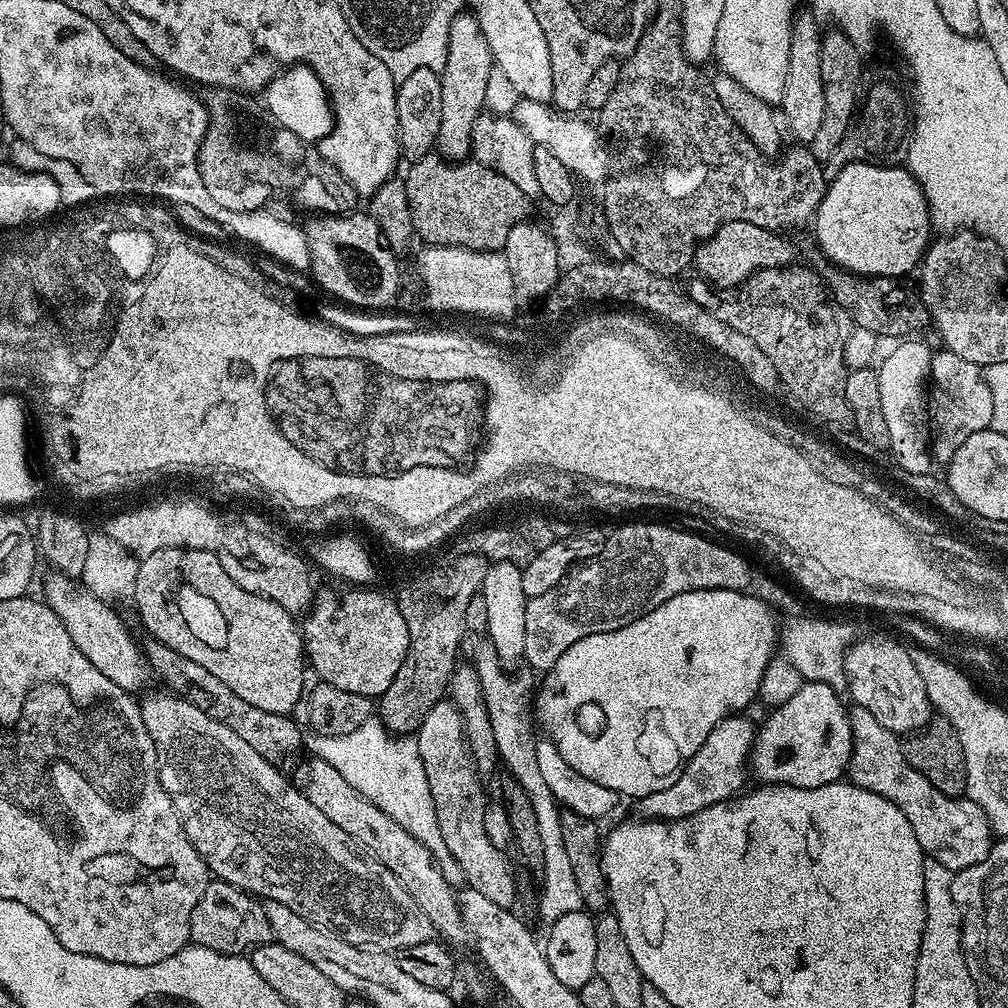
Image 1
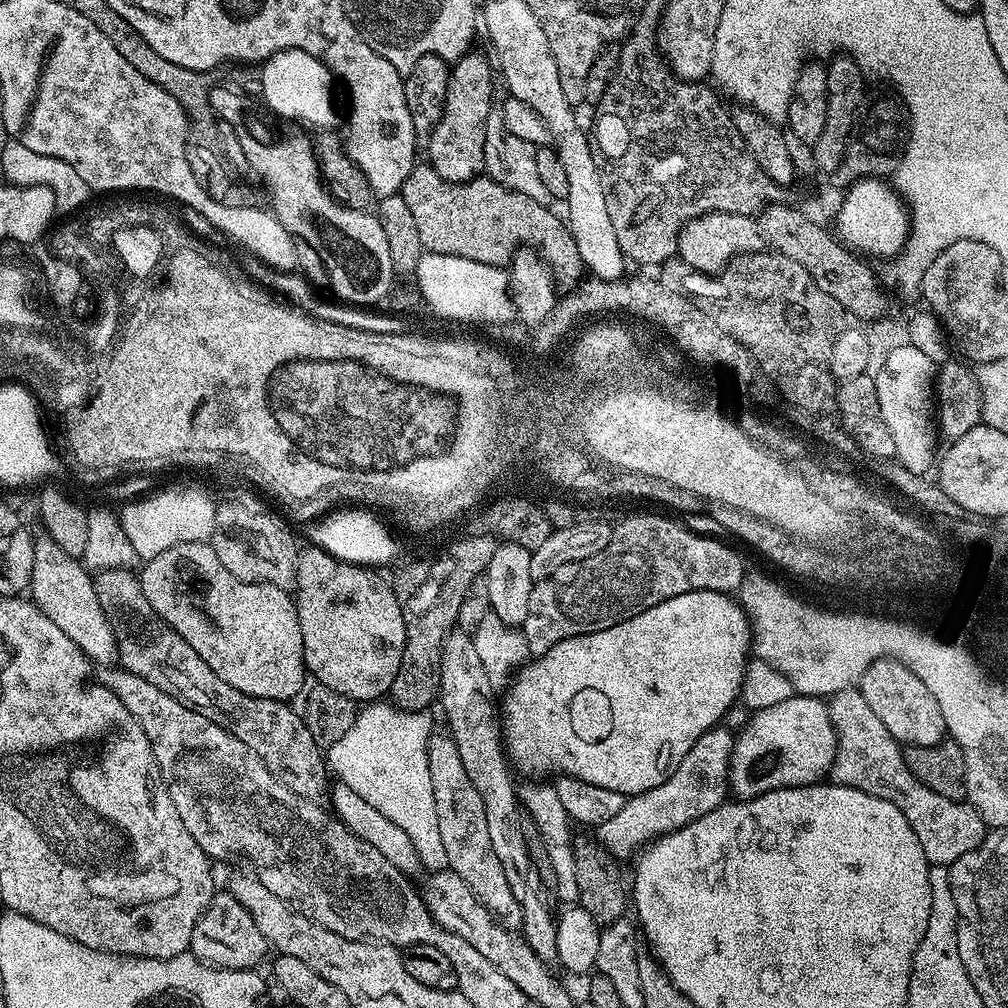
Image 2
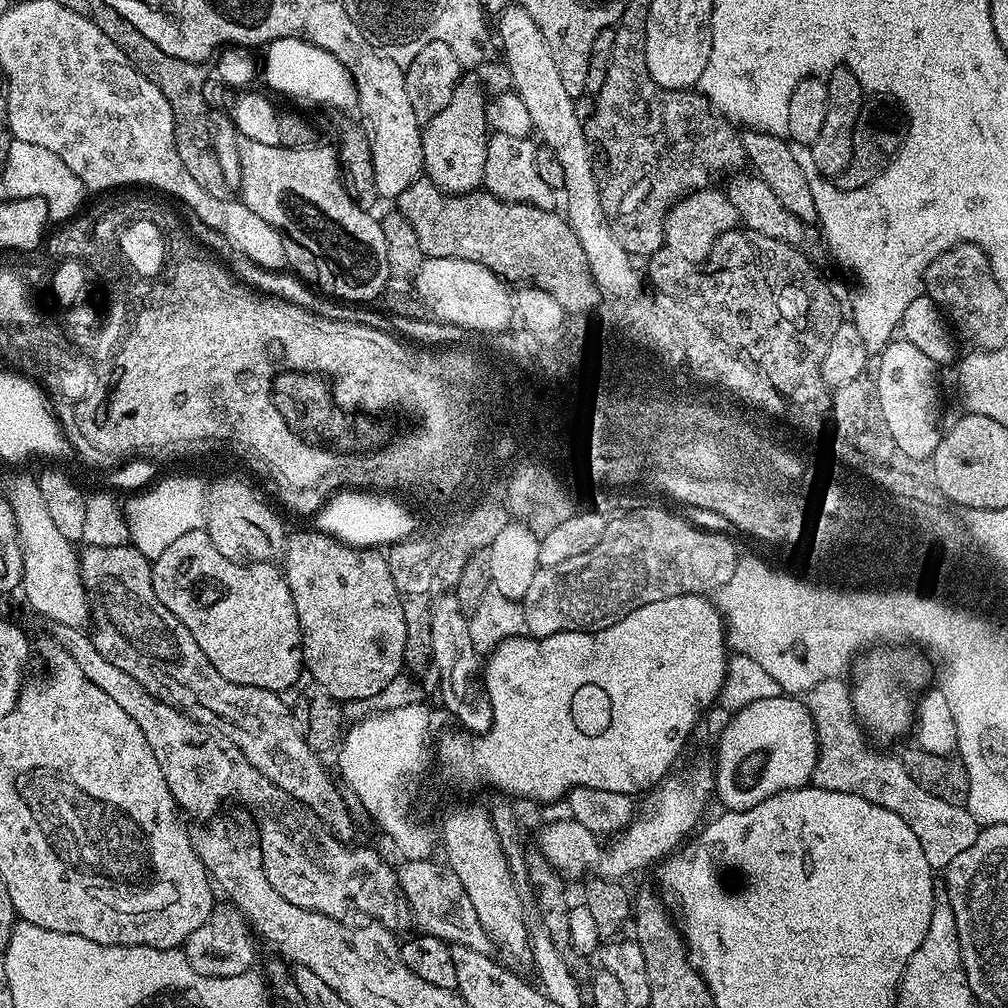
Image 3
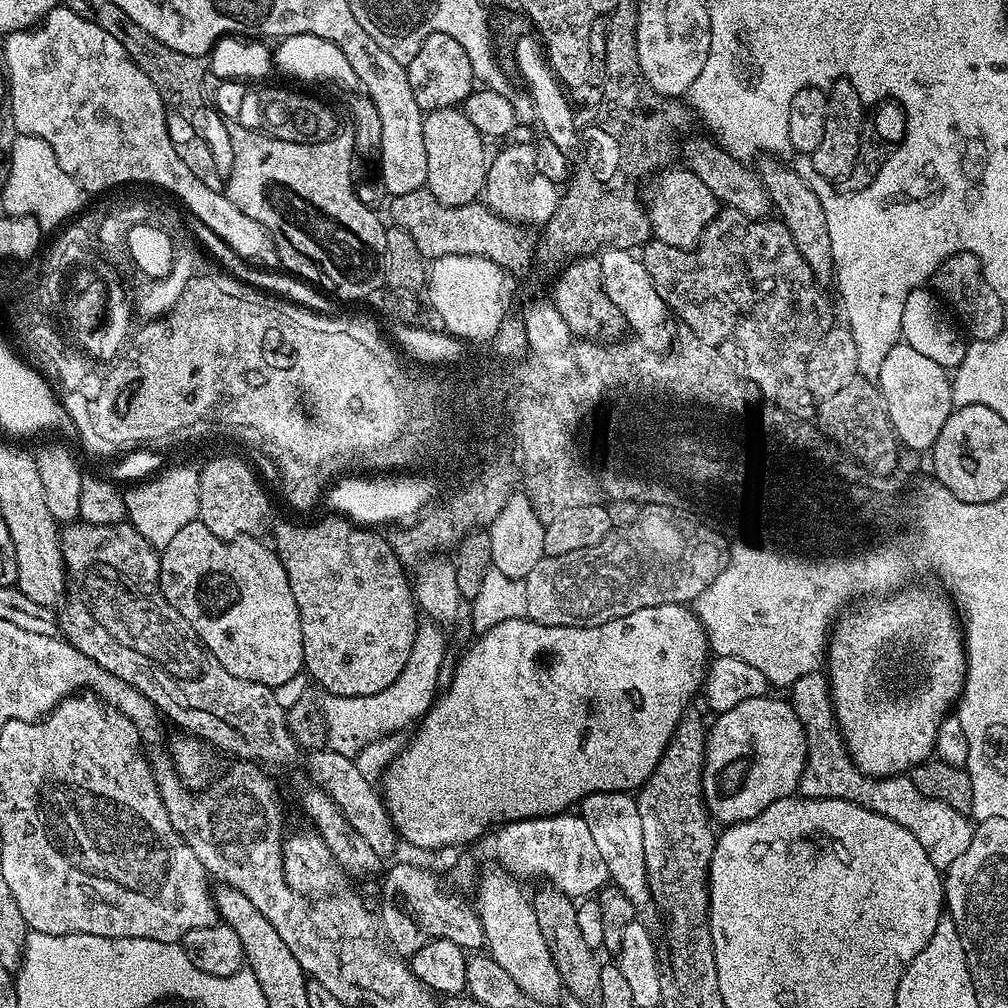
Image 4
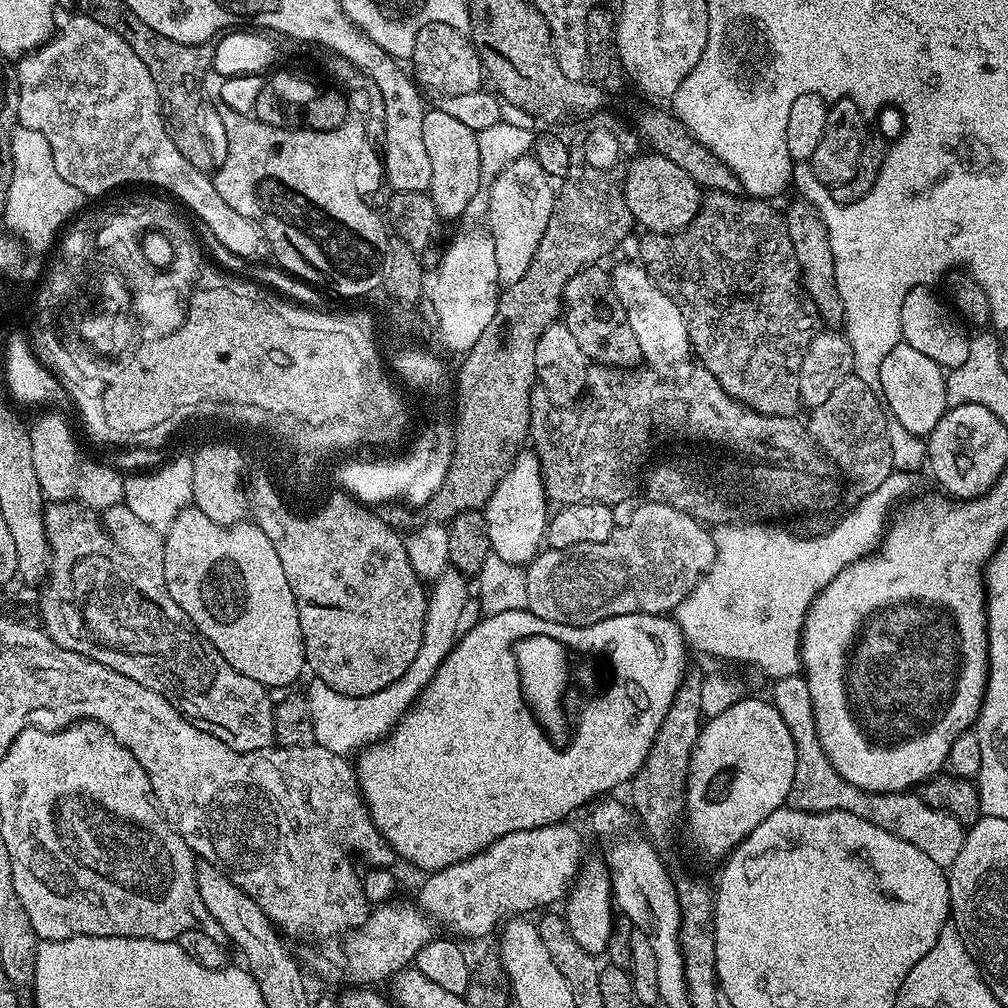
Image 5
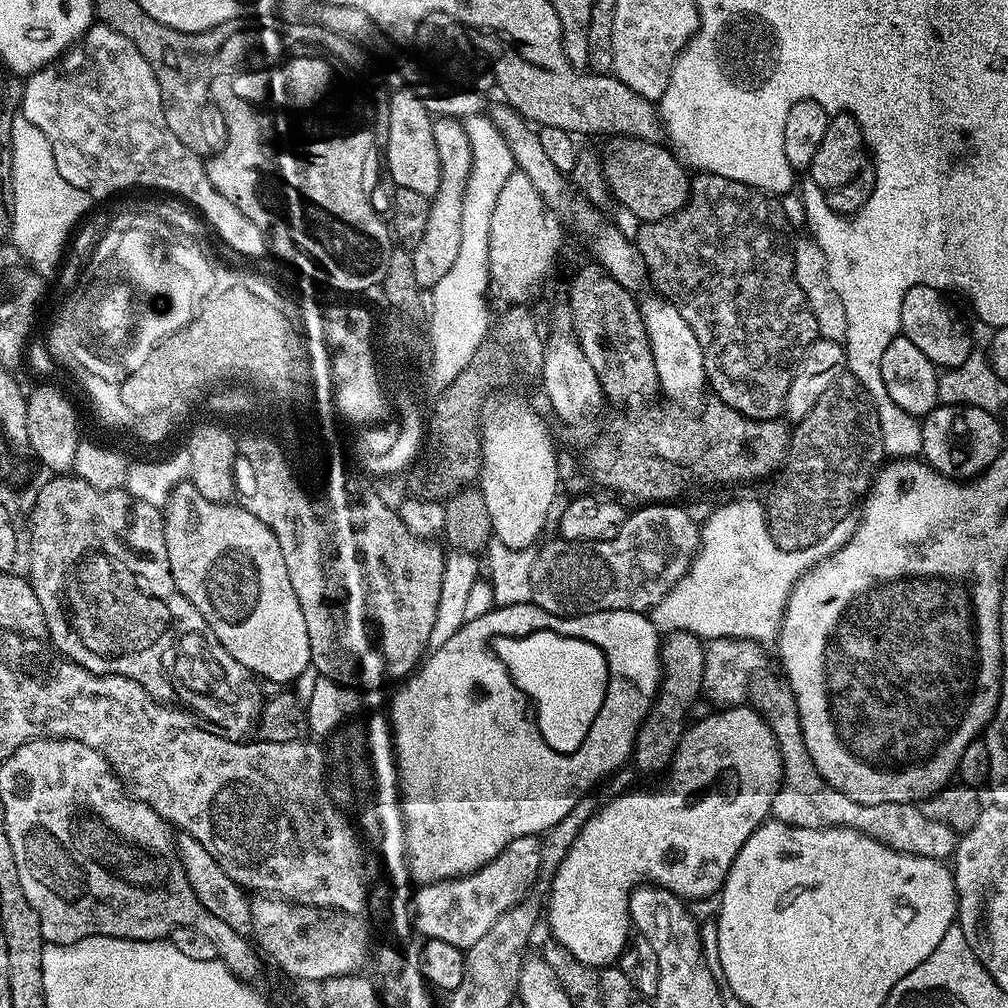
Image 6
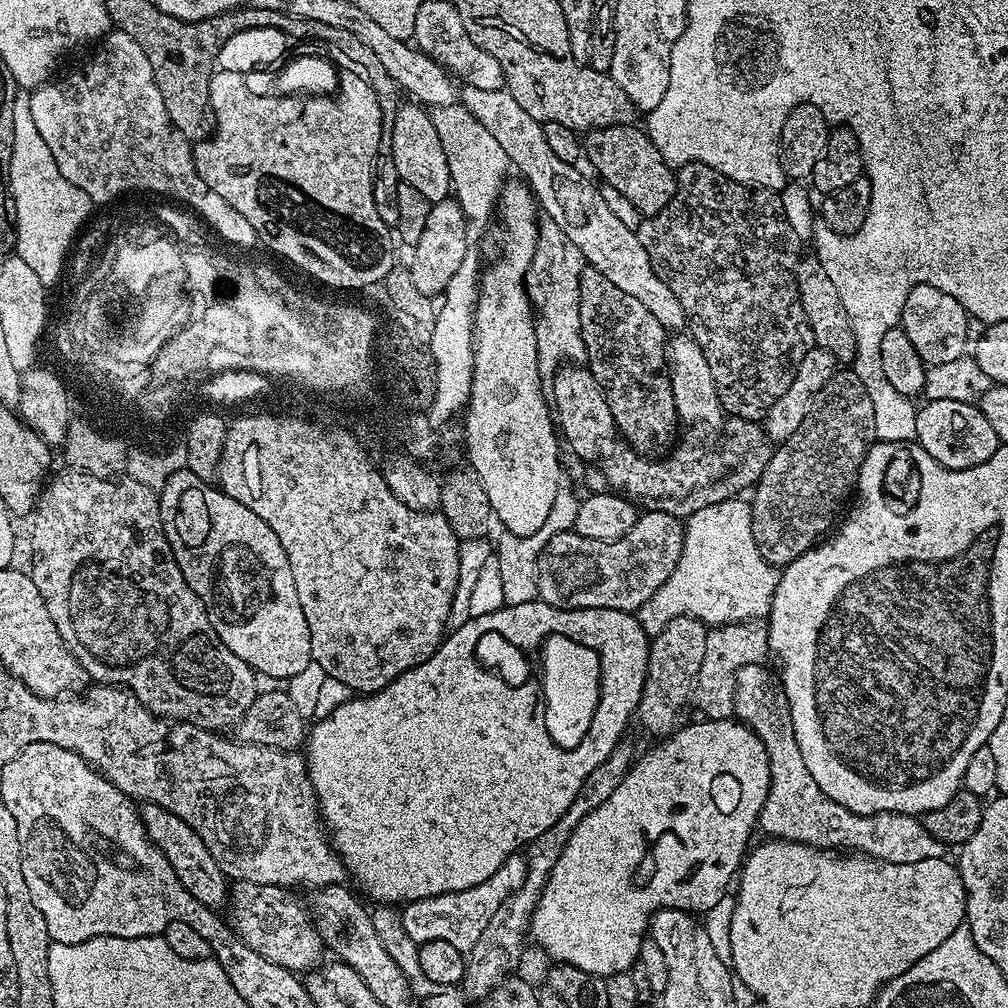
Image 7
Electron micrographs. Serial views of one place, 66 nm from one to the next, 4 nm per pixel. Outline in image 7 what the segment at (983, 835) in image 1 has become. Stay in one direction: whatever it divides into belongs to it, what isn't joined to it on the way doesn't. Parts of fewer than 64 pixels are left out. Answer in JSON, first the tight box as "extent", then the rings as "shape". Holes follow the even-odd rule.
{"extent":[734,664,945,864],"shape":[[[764,664],[742,666],[736,672],[734,686],[735,719],[758,734],[770,758],[772,781],[760,811],[759,827],[778,840],[793,840],[825,850],[851,850],[886,864],[926,862],[926,858],[943,857],[945,844],[926,830],[923,819],[897,812],[859,816],[822,794],[822,786],[810,778],[810,770],[806,762],[802,762],[802,750],[798,750],[798,738],[794,738],[794,718],[786,694],[783,690],[768,692],[764,685],[764,680],[774,676],[773,669],[769,668]]]}

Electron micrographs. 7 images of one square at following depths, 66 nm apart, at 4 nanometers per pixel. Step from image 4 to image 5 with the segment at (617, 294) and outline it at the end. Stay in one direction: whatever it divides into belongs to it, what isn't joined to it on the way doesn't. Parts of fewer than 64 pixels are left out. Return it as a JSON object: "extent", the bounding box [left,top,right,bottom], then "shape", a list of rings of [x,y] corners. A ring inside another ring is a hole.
{"extent":[611,262,693,378],"shape":[[[639,262],[620,264],[611,269],[614,294],[618,294],[618,302],[622,302],[622,310],[626,310],[626,318],[630,318],[630,330],[634,330],[634,338],[638,338],[640,355],[643,363],[660,377],[676,378],[687,373],[688,359],[693,359],[692,343],[688,337],[688,327],[682,318],[682,310],[665,292],[650,278],[650,274]]]}

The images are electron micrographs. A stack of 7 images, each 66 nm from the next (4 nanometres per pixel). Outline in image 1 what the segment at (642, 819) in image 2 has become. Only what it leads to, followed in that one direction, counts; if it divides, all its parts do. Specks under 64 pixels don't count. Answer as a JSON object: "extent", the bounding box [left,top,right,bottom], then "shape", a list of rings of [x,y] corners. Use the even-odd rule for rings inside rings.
{"extent":[635,714,756,820],"shape":[[[728,714],[718,720],[716,725],[708,729],[706,742],[698,746],[698,750],[690,759],[685,760],[676,780],[666,790],[651,792],[635,801],[641,817],[646,820],[677,820],[698,814],[698,810],[706,810],[706,806],[714,806],[718,802],[727,802],[745,787],[744,775],[750,772],[752,743],[756,741],[755,723],[751,724],[740,714]]]}

